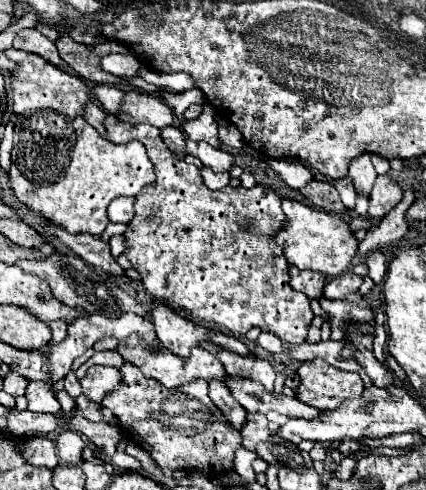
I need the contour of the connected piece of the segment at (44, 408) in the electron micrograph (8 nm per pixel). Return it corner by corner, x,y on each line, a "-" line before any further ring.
28,380
26,398
28,398
28,410
32,410
32,412
56,414
60,410
60,404
58,404
54,392
50,390
48,380
40,380
40,382

